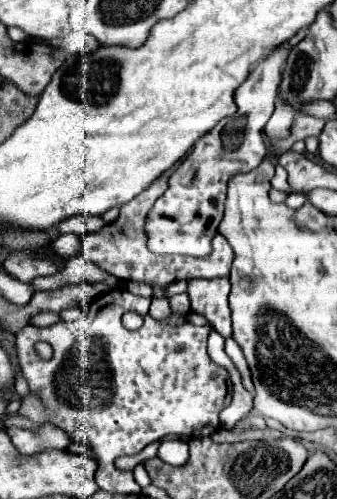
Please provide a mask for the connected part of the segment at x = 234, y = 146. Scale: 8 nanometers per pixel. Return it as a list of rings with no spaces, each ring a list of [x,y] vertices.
[[[280,45],[270,53],[270,57],[264,57],[252,71],[250,77],[236,89],[234,99],[238,105],[238,111],[226,119],[222,119],[210,133],[204,133],[192,147],[192,151],[184,157],[184,161],[174,169],[174,173],[168,179],[168,189],[166,193],[154,203],[148,221],[146,221],[146,233],[148,233],[148,247],[154,253],[164,253],[164,255],[192,255],[192,257],[204,257],[210,253],[210,241],[218,231],[218,225],[222,221],[224,213],[224,199],[226,199],[226,185],[234,175],[240,173],[250,173],[256,169],[264,157],[266,157],[266,143],[264,143],[264,125],[270,119],[274,111],[274,101],[278,97],[278,85],[282,83],[282,65],[286,63],[288,49]]]

